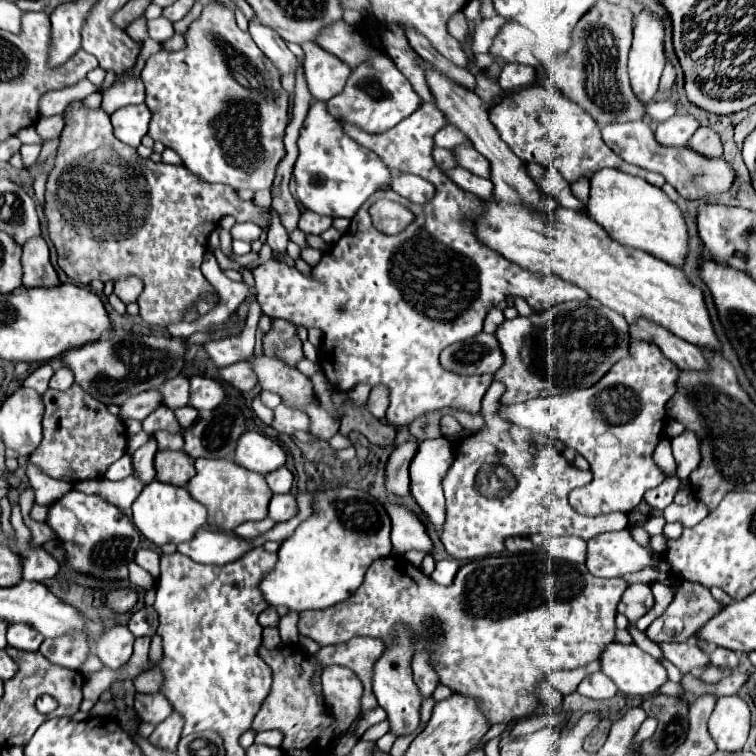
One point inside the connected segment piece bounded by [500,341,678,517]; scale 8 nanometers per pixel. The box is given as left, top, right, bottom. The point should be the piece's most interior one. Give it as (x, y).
(615, 425)

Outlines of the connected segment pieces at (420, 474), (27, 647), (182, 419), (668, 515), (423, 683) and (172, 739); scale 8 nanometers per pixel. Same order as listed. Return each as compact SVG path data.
M438 437L438 439L426 439L420 441L418 451L410 463L410 489L412 489L412 497L416 499L416 503L420 505L420 509L424 511L424 515L432 521L436 533L440 535L444 531L444 519L446 519L446 499L442 493L442 477L448 471L448 467L454 461L454 449L452 443L446 437Z
M16 625L16 629L8 629L8 645L18 651L34 653L40 649L44 637L40 633L32 633L32 629L24 629L24 625Z
M186 405L186 407L180 407L180 409L176 409L176 411L174 411L174 415L176 415L178 423L182 425L182 429L188 429L188 425L192 425L192 423L196 421L196 417L198 417L198 411L196 411L194 407Z
M692 499L688 505L672 503L668 505L668 509L664 509L664 519L668 523L682 523L682 527L694 527L706 515L708 515L708 509L704 509L704 505L700 505L700 501L696 499Z
M424 653L414 655L412 671L414 671L414 683L416 683L418 691L420 691L420 695L424 699L428 699L434 693L436 685L438 685L438 677L436 677L434 669L428 667L428 657L424 657Z
M174 711L172 717L168 721L164 721L164 725L158 725L154 729L154 733L150 735L150 743L154 747L166 749L166 751L176 751L180 735L182 735L182 717Z

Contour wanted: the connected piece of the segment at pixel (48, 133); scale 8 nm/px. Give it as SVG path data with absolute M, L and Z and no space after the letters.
M54 115L54 117L48 117L48 119L40 119L36 123L36 131L38 135L48 141L48 139L54 139L54 137L60 137L60 131L64 127L64 119L62 115Z

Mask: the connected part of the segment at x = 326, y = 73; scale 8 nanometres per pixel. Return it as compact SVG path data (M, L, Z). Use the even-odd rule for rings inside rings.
M306 41L302 43L304 49L304 73L310 93L318 101L328 101L336 93L342 93L344 83L350 75L350 67L344 65L338 57L332 57L330 53L324 53L316 43Z

